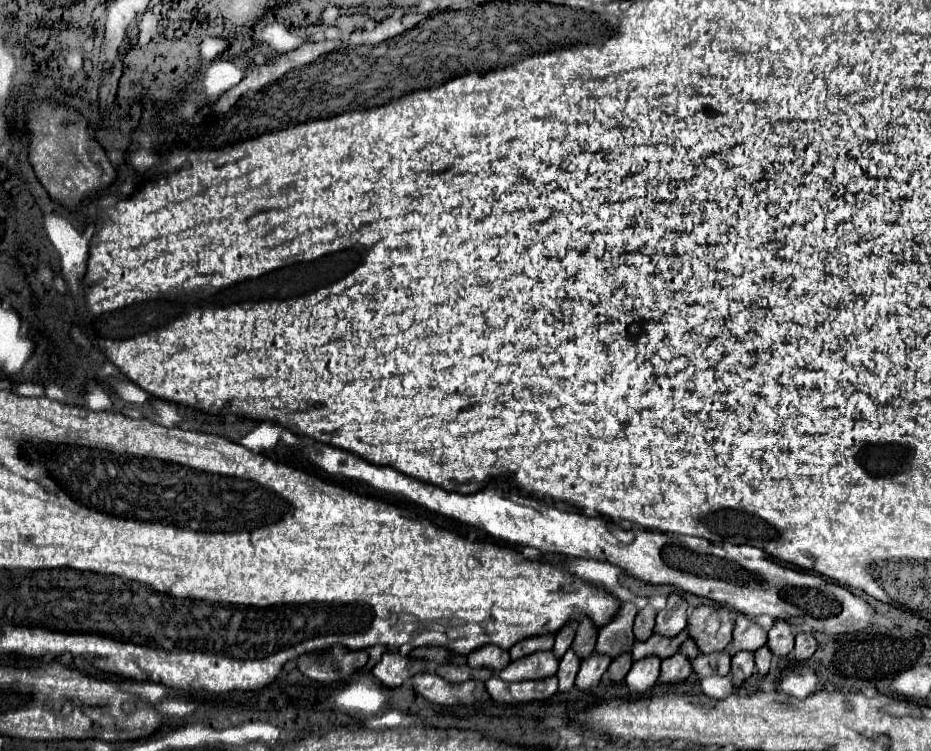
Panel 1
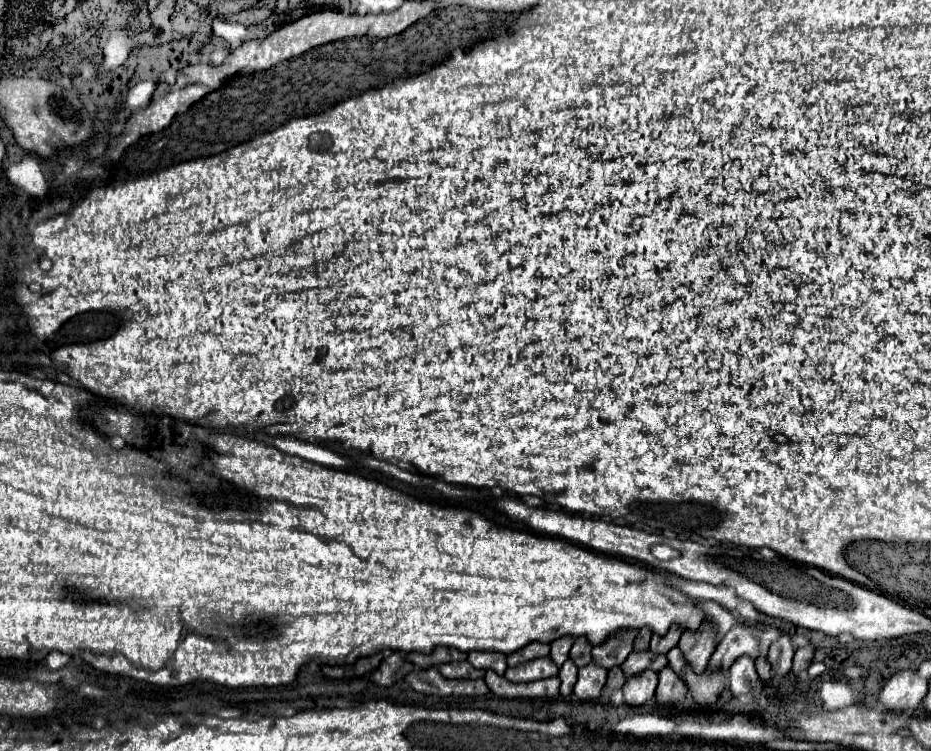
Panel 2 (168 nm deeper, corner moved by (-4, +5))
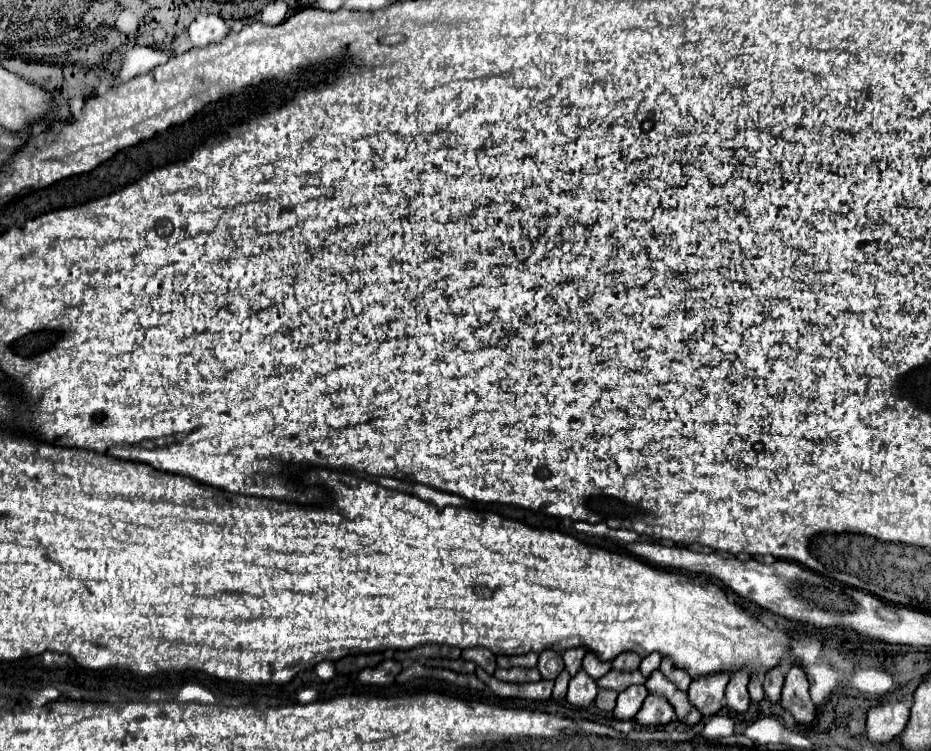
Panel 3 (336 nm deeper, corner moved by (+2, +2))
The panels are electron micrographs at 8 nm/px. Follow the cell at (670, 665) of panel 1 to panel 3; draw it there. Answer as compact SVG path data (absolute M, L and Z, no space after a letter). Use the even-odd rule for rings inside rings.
M649 694L647 700L643 702L641 710L637 712L635 720L639 724L667 724L673 716L675 716L675 712L665 698Z

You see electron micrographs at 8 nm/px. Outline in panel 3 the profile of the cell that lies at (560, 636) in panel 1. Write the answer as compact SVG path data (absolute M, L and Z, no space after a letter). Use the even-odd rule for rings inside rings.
M545 650L543 654L539 654L537 668L545 680L555 680L559 676L559 672L563 670L563 658L559 652L555 654L553 650Z

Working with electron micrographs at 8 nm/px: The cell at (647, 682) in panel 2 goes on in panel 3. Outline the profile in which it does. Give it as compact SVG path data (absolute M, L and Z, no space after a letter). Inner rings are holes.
M631 686L627 690L623 690L617 698L617 706L615 706L615 716L621 718L635 718L635 714L639 712L643 700L647 698L647 688L645 686Z

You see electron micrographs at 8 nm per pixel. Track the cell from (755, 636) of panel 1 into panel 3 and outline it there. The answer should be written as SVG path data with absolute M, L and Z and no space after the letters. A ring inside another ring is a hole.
M727 672L721 674L711 674L707 678L693 680L689 686L689 700L703 716L713 716L723 708L723 696L725 696L725 686L729 682Z

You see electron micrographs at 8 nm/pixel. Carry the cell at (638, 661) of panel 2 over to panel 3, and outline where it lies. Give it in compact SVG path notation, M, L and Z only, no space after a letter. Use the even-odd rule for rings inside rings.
M609 670L603 678L597 680L599 688L607 688L607 690L615 690L615 692L623 692L625 688L629 688L633 684L645 684L645 678L637 670L635 672L615 672L615 670Z

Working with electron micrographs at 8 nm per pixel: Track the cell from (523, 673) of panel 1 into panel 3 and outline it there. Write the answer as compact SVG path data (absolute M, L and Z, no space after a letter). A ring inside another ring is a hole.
M497 668L495 678L503 682L537 682L541 674L537 668Z

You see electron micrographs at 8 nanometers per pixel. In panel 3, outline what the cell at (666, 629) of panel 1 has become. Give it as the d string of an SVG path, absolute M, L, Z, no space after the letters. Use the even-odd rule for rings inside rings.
M651 654L651 656L647 656L647 658L643 658L641 660L641 666L639 666L639 672L643 672L643 676L647 678L647 676L651 676L651 672L653 670L657 670L659 668L659 664L661 664L661 654Z

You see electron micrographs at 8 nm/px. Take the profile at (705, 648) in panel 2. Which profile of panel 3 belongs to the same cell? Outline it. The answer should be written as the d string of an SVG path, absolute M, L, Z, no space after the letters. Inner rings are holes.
M663 660L659 670L661 670L661 672L663 672L663 676L667 676L667 680L671 680L671 682L681 690L681 692L687 692L689 684L691 684L691 678L689 678L689 674L687 674L687 672L677 670L677 668L671 664L671 660Z

